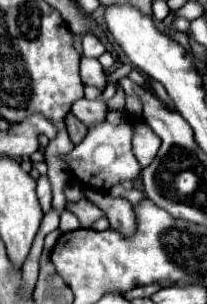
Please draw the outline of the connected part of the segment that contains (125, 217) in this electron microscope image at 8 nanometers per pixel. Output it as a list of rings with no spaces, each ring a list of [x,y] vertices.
[[[88,190],[86,198],[104,210],[106,218],[110,220],[112,230],[120,232],[122,236],[132,236],[136,232],[134,208],[126,198],[112,198],[112,196],[98,192],[98,190]]]

